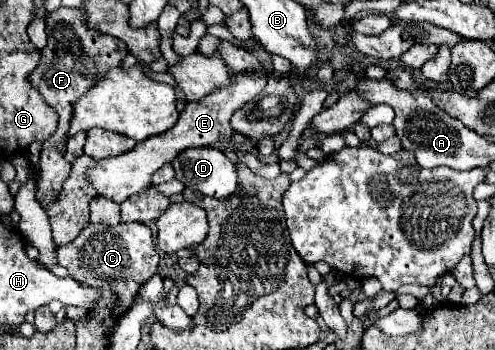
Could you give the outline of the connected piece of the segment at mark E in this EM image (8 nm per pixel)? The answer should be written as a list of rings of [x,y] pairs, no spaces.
[[[233,76],[233,88],[221,88],[221,92],[215,92],[213,96],[205,96],[205,100],[197,100],[197,102],[189,102],[185,106],[185,110],[181,112],[177,124],[173,128],[169,128],[169,132],[163,132],[161,136],[151,136],[145,142],[139,142],[133,150],[121,154],[121,156],[113,156],[113,158],[105,158],[95,162],[95,166],[87,168],[87,180],[89,184],[97,190],[97,194],[113,200],[113,202],[121,202],[125,198],[129,198],[131,194],[141,192],[141,188],[151,186],[151,176],[153,172],[157,172],[163,164],[169,164],[181,150],[185,148],[193,148],[193,146],[213,146],[219,140],[229,142],[235,134],[235,130],[231,128],[231,116],[237,108],[241,108],[243,104],[247,104],[249,100],[253,100],[261,90],[265,88],[265,76]]]

